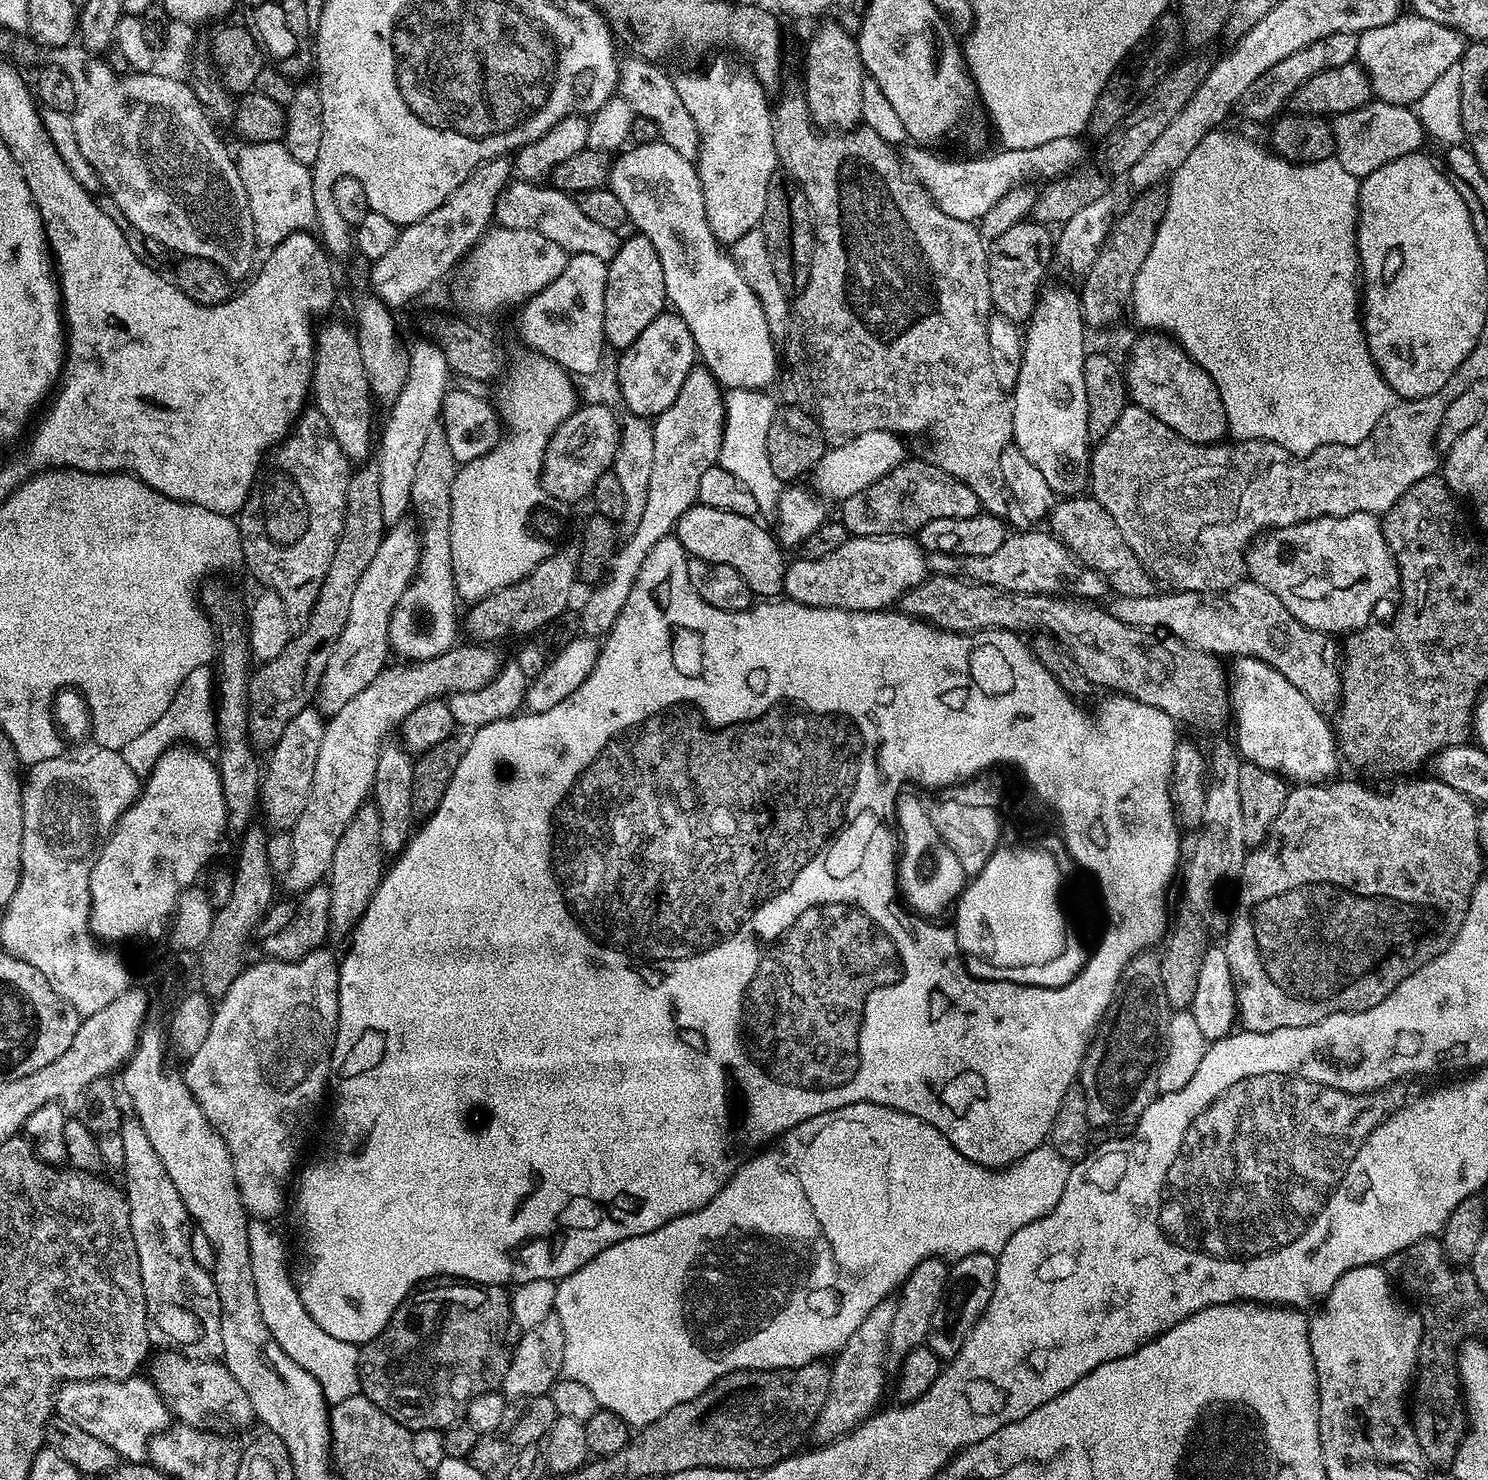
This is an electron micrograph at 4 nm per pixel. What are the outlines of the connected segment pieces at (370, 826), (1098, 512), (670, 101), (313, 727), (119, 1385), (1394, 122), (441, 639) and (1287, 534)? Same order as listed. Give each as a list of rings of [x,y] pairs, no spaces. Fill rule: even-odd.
[[[372,802],[363,803],[352,818],[350,826],[342,830],[342,838],[338,838],[338,846],[334,846],[334,858],[330,862],[330,870],[326,877],[326,887],[330,894],[329,929],[333,933],[351,933],[360,920],[377,885],[386,860],[380,847],[379,810]]]
[[[1094,496],[1067,497],[1057,501],[1046,520],[1047,527],[1052,535],[1058,537],[1076,557],[1077,561],[1087,569],[1096,571],[1104,576],[1113,588],[1113,593],[1119,596],[1135,595],[1134,574],[1124,566],[1112,566],[1112,558],[1129,555],[1121,531],[1106,508]],[[1049,524],[1049,525],[1048,525]]]
[[[643,58],[623,61],[620,70],[618,92],[633,108],[635,115],[642,121],[649,120],[660,131],[659,139],[665,144],[674,146],[682,158],[695,161],[700,154],[700,135],[698,126],[694,126],[694,118],[690,118],[690,110],[682,106],[682,98],[678,98],[678,90],[673,77],[667,76],[656,62]]]
[[[316,710],[296,716],[286,726],[286,730],[275,748],[271,749],[272,761],[266,764],[266,771],[260,781],[258,801],[262,812],[264,808],[264,816],[268,819],[267,827],[269,829],[291,830],[298,822],[298,818],[302,816],[307,794],[310,791],[310,782],[313,781],[314,766],[318,757],[319,743],[322,742],[325,723],[325,717]]]
[[[137,1374],[129,1376],[127,1380],[105,1380],[97,1378],[94,1380],[69,1380],[61,1383],[58,1395],[54,1400],[54,1412],[61,1420],[71,1420],[76,1423],[86,1434],[92,1434],[99,1442],[110,1446],[111,1450],[117,1452],[121,1461],[129,1464],[143,1464],[148,1460],[148,1444],[153,1436],[164,1431],[170,1424],[170,1409],[164,1403],[160,1392],[156,1389],[151,1379]]]
[[[1373,99],[1358,110],[1350,110],[1335,117],[1331,121],[1331,126],[1336,135],[1336,151],[1342,166],[1346,166],[1346,170],[1350,170],[1350,174],[1358,178],[1374,174],[1378,166],[1386,166],[1386,162],[1394,162],[1394,158],[1402,158],[1411,152],[1419,152],[1425,147],[1423,144],[1424,140],[1426,141],[1426,133],[1420,125],[1420,120],[1411,107],[1403,104],[1391,104],[1385,100]]]
[[[437,426],[426,434],[418,466],[414,469],[412,487],[412,508],[420,511],[418,535],[420,557],[416,575],[398,598],[388,623],[388,647],[393,653],[405,656],[405,661],[415,662],[434,658],[455,643],[458,632],[458,612],[456,616],[456,583],[452,573],[450,558],[450,486],[456,477],[458,465],[450,446],[446,446],[443,427]]]
[[[1359,512],[1349,516],[1323,516],[1322,518],[1314,518],[1294,526],[1271,529],[1263,533],[1249,547],[1246,553],[1246,572],[1250,577],[1251,583],[1261,584],[1263,588],[1270,590],[1270,594],[1274,594],[1274,598],[1278,598],[1278,602],[1282,602],[1282,606],[1286,606],[1286,610],[1290,610],[1290,614],[1295,620],[1302,622],[1305,626],[1312,628],[1316,632],[1325,634],[1333,634],[1332,632],[1351,634],[1360,631],[1361,628],[1365,627],[1373,619],[1372,611],[1375,610],[1380,596],[1386,595],[1387,592],[1395,593],[1400,587],[1400,571],[1396,567],[1396,558],[1391,549],[1388,548],[1388,542],[1384,538],[1384,525],[1381,517],[1375,512]]]

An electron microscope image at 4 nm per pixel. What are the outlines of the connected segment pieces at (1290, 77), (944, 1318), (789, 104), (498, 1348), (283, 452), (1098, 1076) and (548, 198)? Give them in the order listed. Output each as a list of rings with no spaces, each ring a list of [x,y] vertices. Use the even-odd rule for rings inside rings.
[[[1354,32],[1330,34],[1310,46],[1290,54],[1290,58],[1278,62],[1278,66],[1270,66],[1270,70],[1266,70],[1266,74],[1262,74],[1258,78],[1258,82],[1254,82],[1250,99],[1243,105],[1245,114],[1252,120],[1275,121],[1289,107],[1292,95],[1298,90],[1298,86],[1302,86],[1302,82],[1314,78],[1314,74],[1322,74],[1322,70],[1353,63],[1356,60],[1359,41],[1359,35]]]
[[[979,1252],[962,1256],[948,1269],[948,1281],[941,1296],[938,1308],[934,1310],[933,1322],[926,1347],[933,1352],[941,1362],[953,1360],[962,1350],[962,1342],[970,1334],[970,1330],[978,1322],[980,1315],[992,1297],[996,1285],[996,1256],[991,1252]]]
[[[803,91],[788,92],[780,101],[775,101],[772,108],[772,133],[774,134],[774,150],[776,151],[776,159],[779,167],[787,172],[793,181],[800,183],[800,188],[804,191],[806,205],[808,207],[812,229],[815,232],[815,248],[813,250],[813,262],[810,266],[809,281],[798,295],[791,301],[790,311],[788,314],[788,326],[786,329],[786,341],[788,345],[783,346],[782,356],[788,359],[788,364],[792,367],[792,388],[796,391],[795,403],[804,411],[808,412],[818,422],[818,426],[822,430],[825,441],[829,445],[845,444],[854,438],[858,438],[858,434],[870,434],[870,430],[882,430],[883,432],[895,432],[901,437],[909,438],[908,436],[916,436],[919,432],[929,432],[932,435],[932,440],[936,445],[932,448],[932,456],[930,455],[931,463],[937,464],[942,470],[946,470],[946,474],[950,474],[954,478],[958,478],[958,482],[962,482],[966,486],[970,486],[970,490],[974,490],[974,494],[978,494],[978,502],[981,509],[985,513],[1001,518],[1007,517],[1008,508],[1010,510],[1010,497],[1006,485],[1003,482],[1001,459],[1002,452],[1013,443],[1012,439],[1012,401],[1006,398],[1005,389],[1000,387],[998,378],[994,378],[994,366],[990,366],[990,338],[988,337],[988,320],[994,315],[992,307],[992,295],[990,294],[990,278],[988,277],[988,250],[986,241],[980,236],[980,229],[975,223],[967,224],[958,218],[950,218],[950,214],[942,214],[942,210],[938,210],[938,206],[928,195],[921,184],[912,179],[903,159],[898,155],[897,149],[893,145],[887,144],[882,138],[878,138],[878,134],[874,134],[874,130],[863,126],[857,126],[851,131],[827,131],[821,130],[816,126],[811,118],[810,110],[807,106],[807,98]]]
[[[429,1283],[409,1294],[380,1333],[360,1348],[360,1392],[411,1433],[451,1428],[465,1415],[466,1405],[474,1395],[472,1384],[476,1384],[477,1393],[494,1392],[503,1385],[517,1339],[518,1329],[512,1323],[510,1296],[501,1285]]]
[[[315,406],[305,407],[288,435],[271,449],[244,507],[238,513],[242,564],[248,567],[249,574],[260,586],[282,598],[289,625],[303,625],[318,598],[322,578],[326,578],[326,570],[330,566],[330,558],[334,558],[334,546],[342,530],[349,475],[350,462],[345,459],[338,442],[334,442],[334,434],[330,434],[326,418],[322,418]]]
[[[1155,951],[1139,952],[1122,970],[1114,998],[1100,1019],[1100,1026],[1088,1045],[1084,1061],[1080,1067],[1078,1083],[1086,1098],[1086,1114],[1093,1129],[1108,1128],[1111,1124],[1124,1124],[1139,1120],[1140,1115],[1156,1099],[1156,1066],[1160,1062],[1164,1047],[1164,1030],[1166,1013],[1169,1011],[1166,1002],[1166,990],[1162,990],[1162,970],[1160,957]]]
[[[519,178],[509,182],[496,203],[495,223],[502,228],[521,228],[527,232],[536,232],[549,245],[562,249],[566,254],[594,254],[594,258],[602,258],[605,262],[618,254],[622,236],[617,229],[593,222],[583,212],[582,206],[578,206],[575,195],[551,186],[540,187],[544,186]]]

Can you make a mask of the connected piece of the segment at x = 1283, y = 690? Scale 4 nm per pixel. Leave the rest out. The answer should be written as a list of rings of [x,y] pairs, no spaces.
[[[1238,656],[1231,664],[1230,716],[1234,724],[1236,720],[1234,744],[1239,755],[1247,763],[1276,772],[1297,785],[1323,784],[1335,777],[1338,745],[1333,725],[1324,721],[1325,713],[1319,712],[1294,682],[1282,678],[1266,662]]]

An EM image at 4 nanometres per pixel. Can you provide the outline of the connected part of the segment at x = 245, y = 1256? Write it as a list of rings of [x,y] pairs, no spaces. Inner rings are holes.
[[[148,1026],[141,1031],[140,1043],[122,1069],[122,1092],[126,1100],[128,1095],[136,1111],[135,1119],[146,1130],[146,1138],[150,1138],[150,1146],[162,1158],[162,1166],[166,1166],[166,1174],[174,1182],[174,1190],[178,1190],[189,1217],[204,1235],[207,1247],[216,1251],[216,1257],[213,1255],[210,1260],[210,1271],[221,1302],[222,1362],[234,1374],[246,1398],[250,1398],[253,1417],[261,1420],[267,1431],[278,1434],[289,1446],[331,1445],[330,1405],[322,1394],[322,1386],[274,1342],[266,1322],[262,1322],[250,1266],[250,1217],[236,1189],[228,1143],[202,1114],[202,1106],[190,1094],[183,1075],[164,1069],[164,1048],[166,1052],[163,1027]]]

